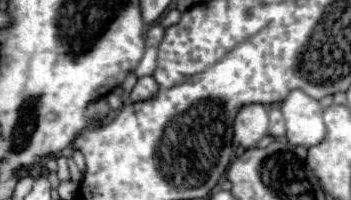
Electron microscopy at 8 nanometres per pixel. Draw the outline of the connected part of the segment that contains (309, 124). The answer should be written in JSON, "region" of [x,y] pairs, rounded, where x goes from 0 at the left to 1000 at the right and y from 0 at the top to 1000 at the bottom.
{"region":[[[829,455],[823,485],[801,515],[801,555],[818,625],[818,705],[829,725],[869,735],[880,785],[880,735],[926,695],[915,515],[863,455]]]}

